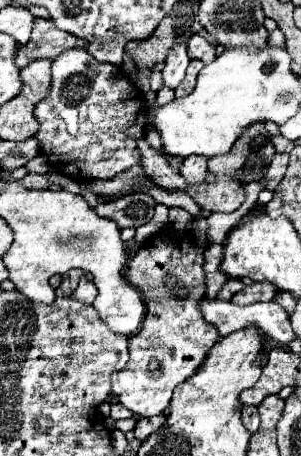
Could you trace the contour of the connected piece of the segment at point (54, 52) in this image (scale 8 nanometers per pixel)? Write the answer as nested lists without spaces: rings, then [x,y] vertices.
[[[37,18],[35,26],[33,26],[33,34],[31,34],[31,42],[27,46],[19,46],[19,54],[17,54],[17,66],[25,68],[35,60],[47,58],[53,60],[57,58],[61,52],[69,50],[69,48],[87,48],[87,40],[75,38],[73,34],[67,34],[63,30],[59,30],[55,26],[55,22],[51,20],[43,20]]]

